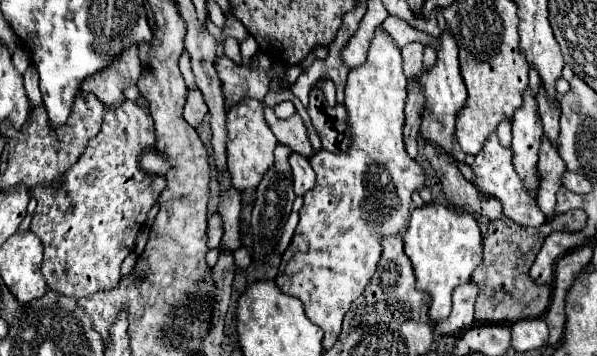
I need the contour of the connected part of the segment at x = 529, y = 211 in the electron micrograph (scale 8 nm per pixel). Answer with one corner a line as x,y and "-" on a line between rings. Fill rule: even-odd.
496,134
490,136
490,140
486,140
484,150
476,156
476,162
472,164
472,170
476,174
474,186
478,186
478,190
484,196
496,196
502,202
502,208
504,208
502,212
504,212
506,218
510,218
510,220
514,220
516,224
522,224
522,226
536,226
536,224
542,224
546,220
542,216
542,212
538,212
536,202
528,196
526,188
522,188
522,182
518,180
518,176
514,176
514,168
512,168
512,160
510,160
510,150
502,148
498,144

